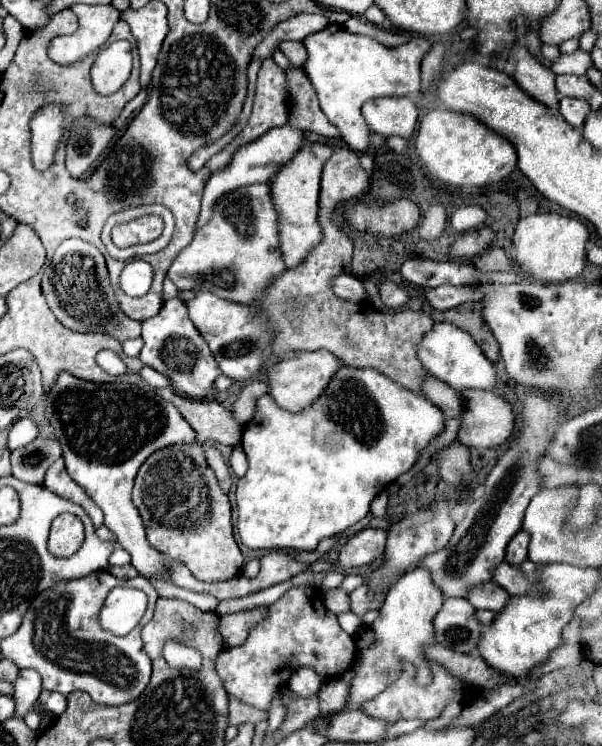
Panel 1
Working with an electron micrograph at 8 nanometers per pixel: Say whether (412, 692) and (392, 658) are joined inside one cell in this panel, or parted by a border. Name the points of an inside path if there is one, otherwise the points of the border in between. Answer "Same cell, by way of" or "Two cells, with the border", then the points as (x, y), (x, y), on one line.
Two cells, with the border (381, 693), (400, 676), (405, 662), (411, 663), (416, 668), (415, 680), (418, 685), (429, 685), (433, 679), (432, 671)

